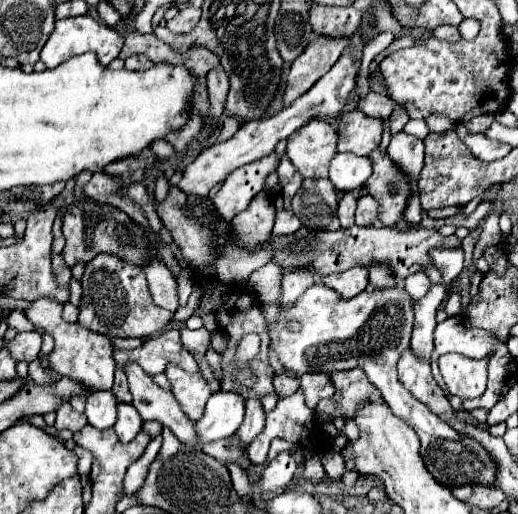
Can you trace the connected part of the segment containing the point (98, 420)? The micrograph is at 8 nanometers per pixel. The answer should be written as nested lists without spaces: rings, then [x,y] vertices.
[[[98,390],[92,392],[86,400],[86,418],[94,428],[112,428],[116,422],[116,396],[112,390]]]

